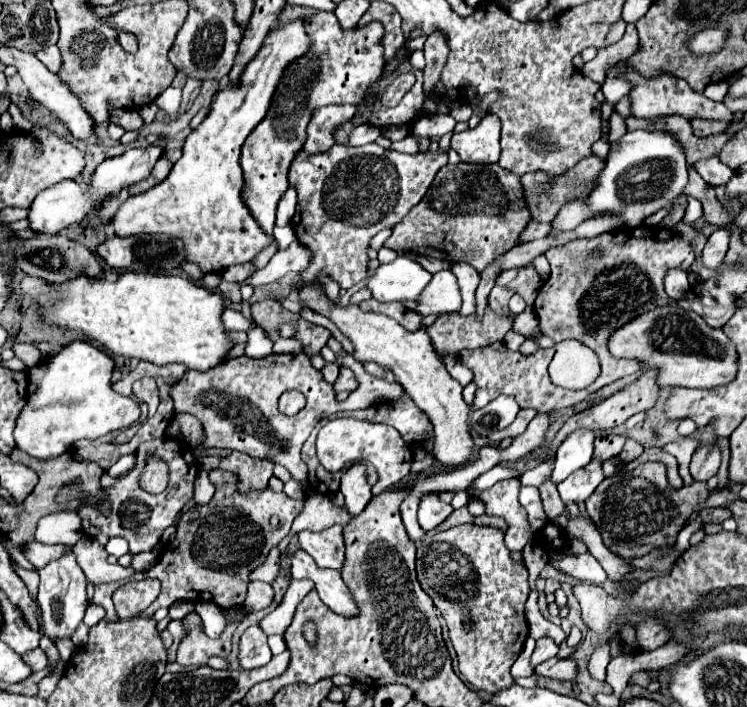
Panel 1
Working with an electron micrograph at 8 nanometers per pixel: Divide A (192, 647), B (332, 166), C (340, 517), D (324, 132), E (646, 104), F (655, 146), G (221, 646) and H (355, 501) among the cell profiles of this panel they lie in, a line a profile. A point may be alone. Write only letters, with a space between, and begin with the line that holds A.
A G
B
C
D
E
F
H

